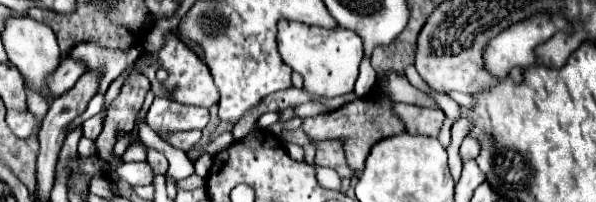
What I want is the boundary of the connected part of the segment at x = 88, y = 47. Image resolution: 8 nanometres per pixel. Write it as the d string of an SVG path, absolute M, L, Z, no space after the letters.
M94 41L80 43L74 47L74 53L70 55L72 59L82 59L88 63L88 69L102 69L102 79L100 79L100 93L108 89L108 85L126 69L132 65L141 55L143 47L140 43L135 43L132 49L120 51L120 49L106 49Z

